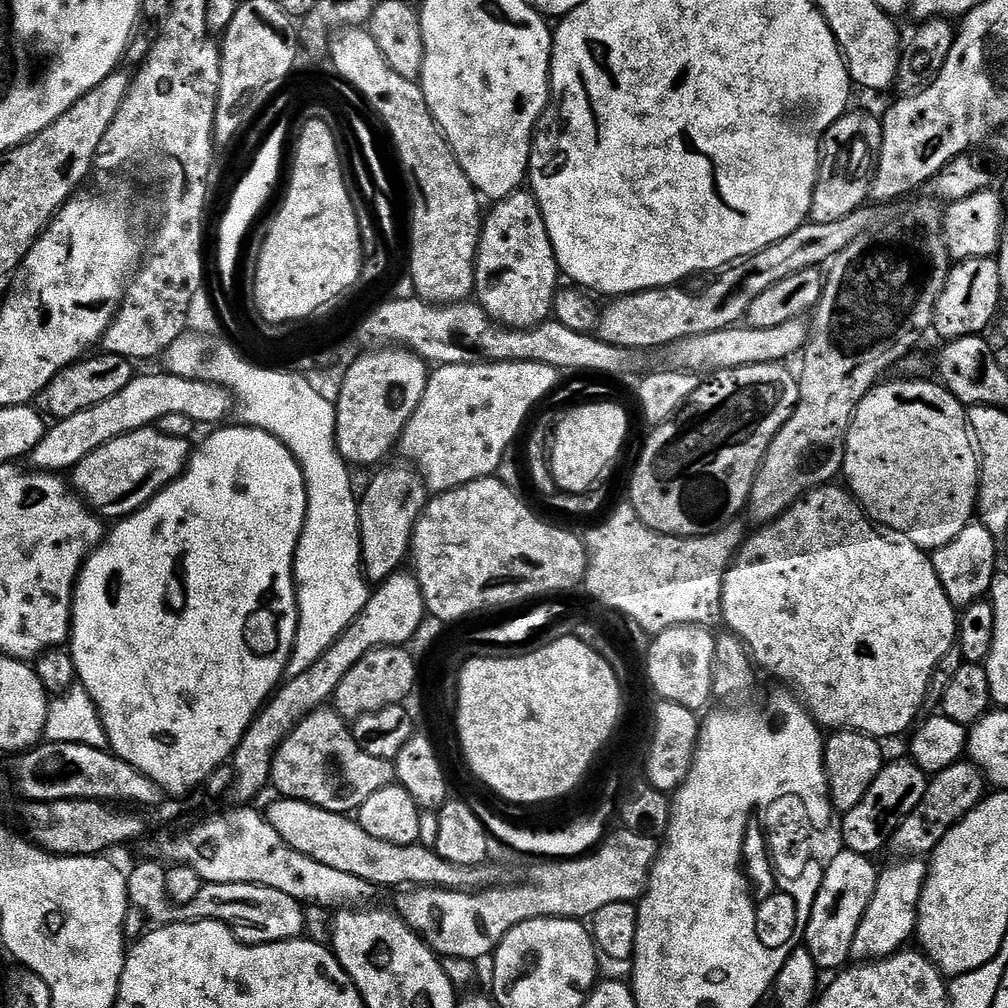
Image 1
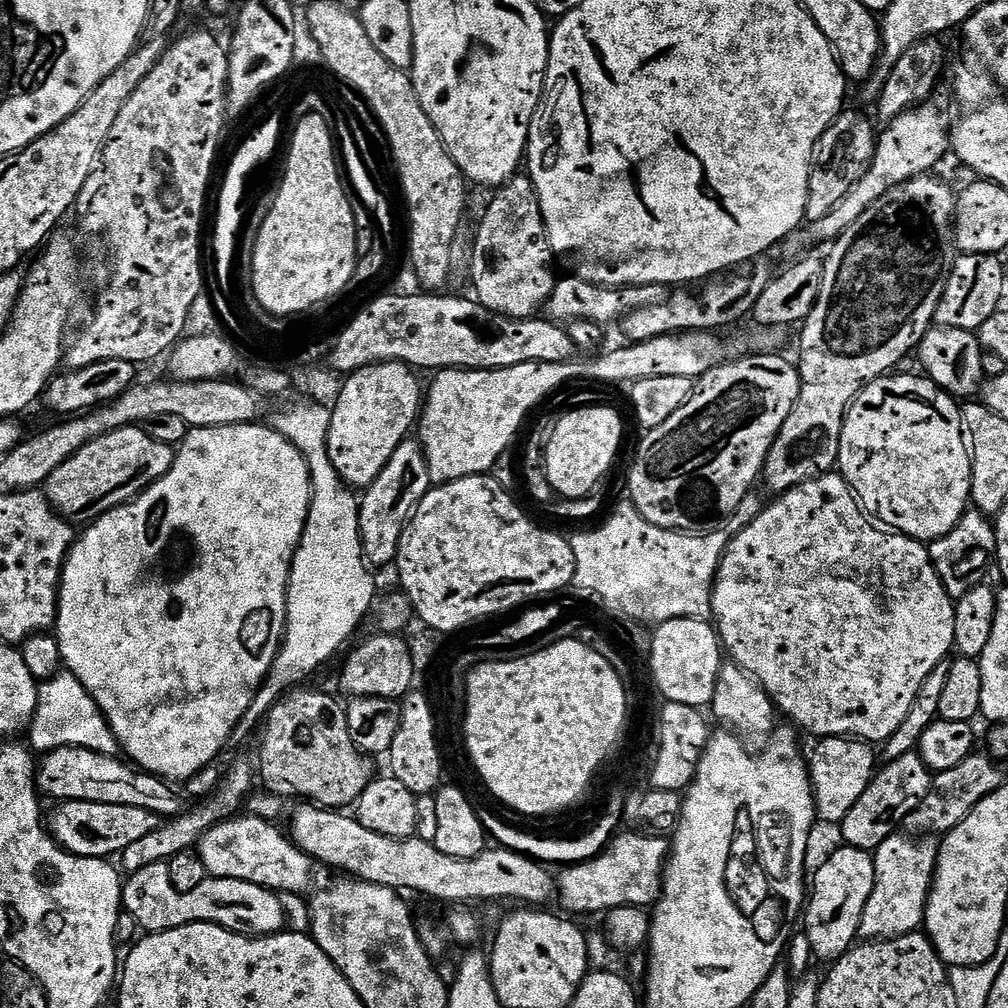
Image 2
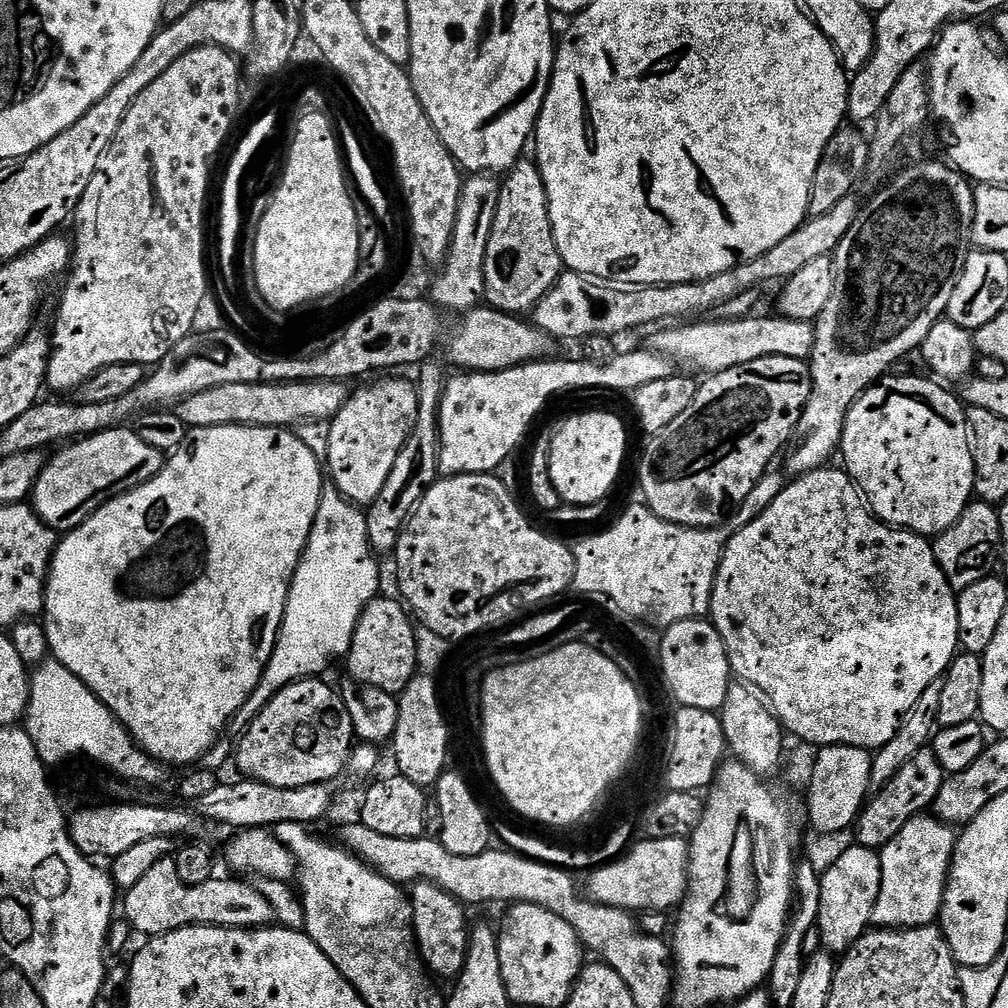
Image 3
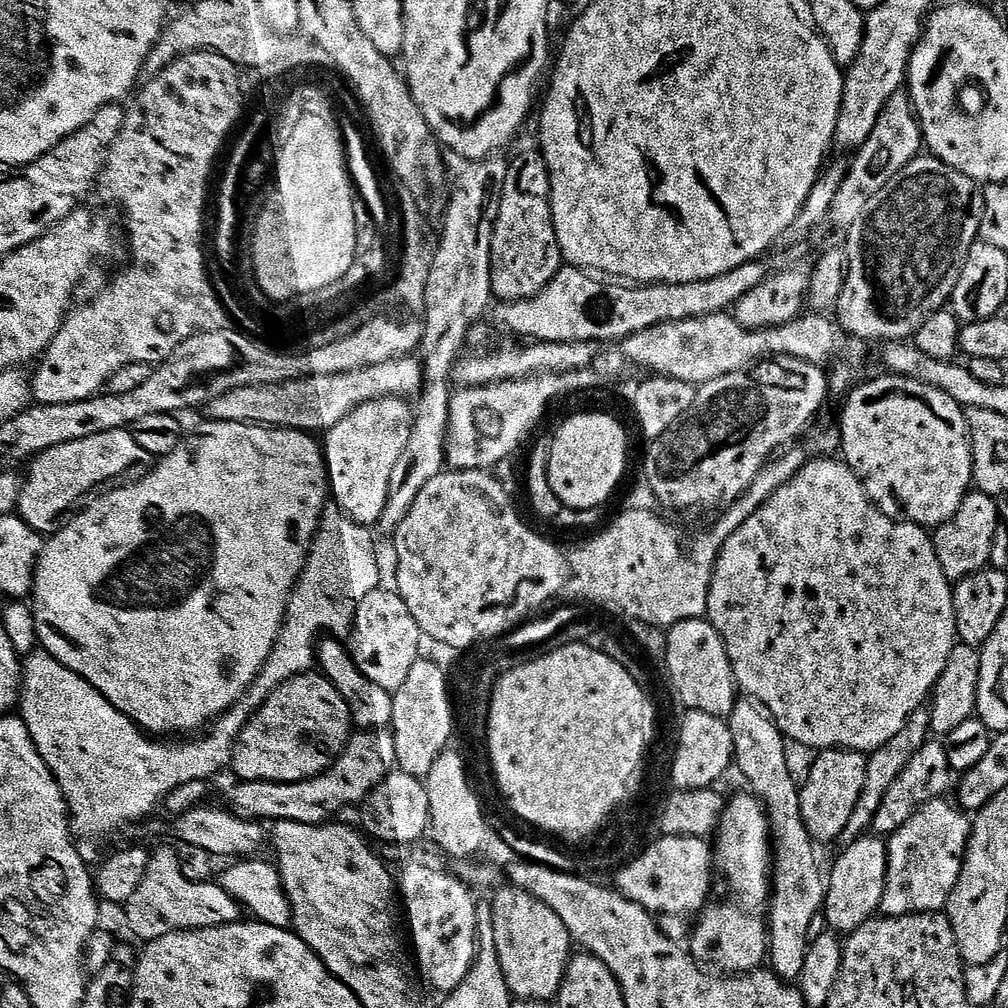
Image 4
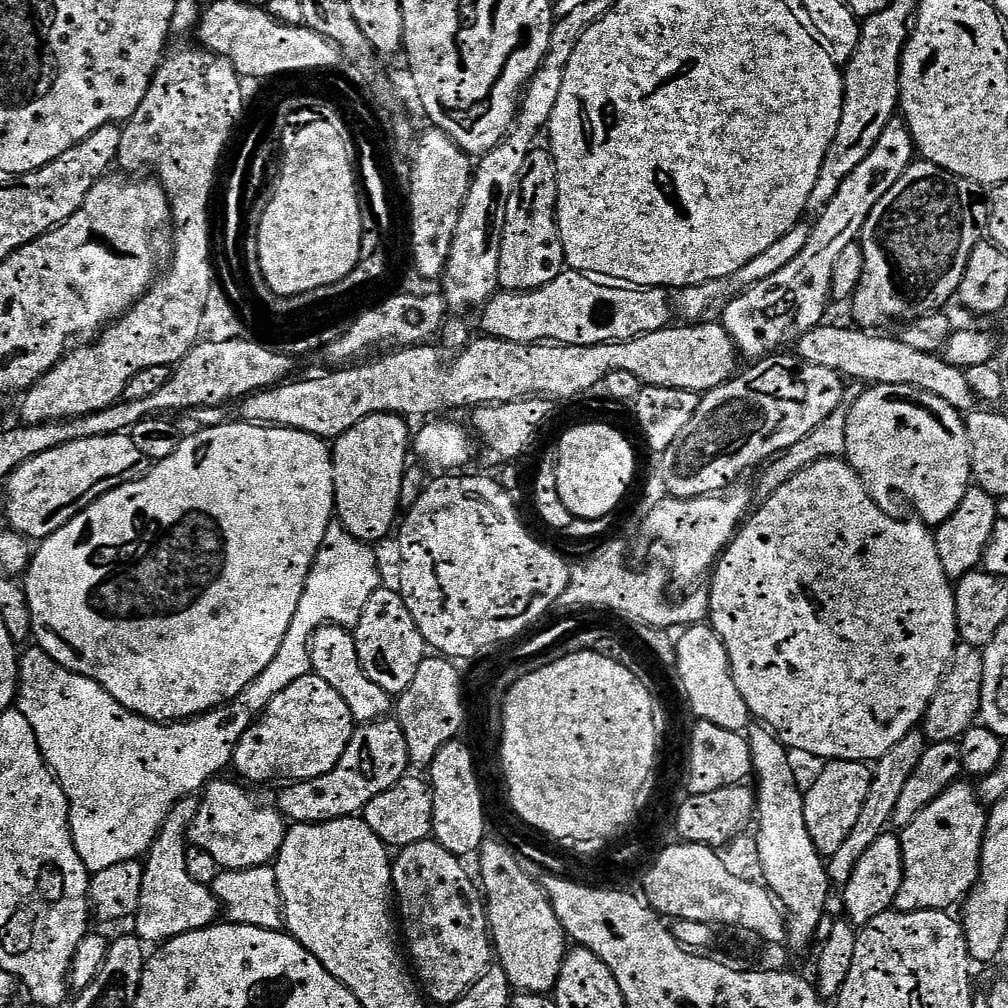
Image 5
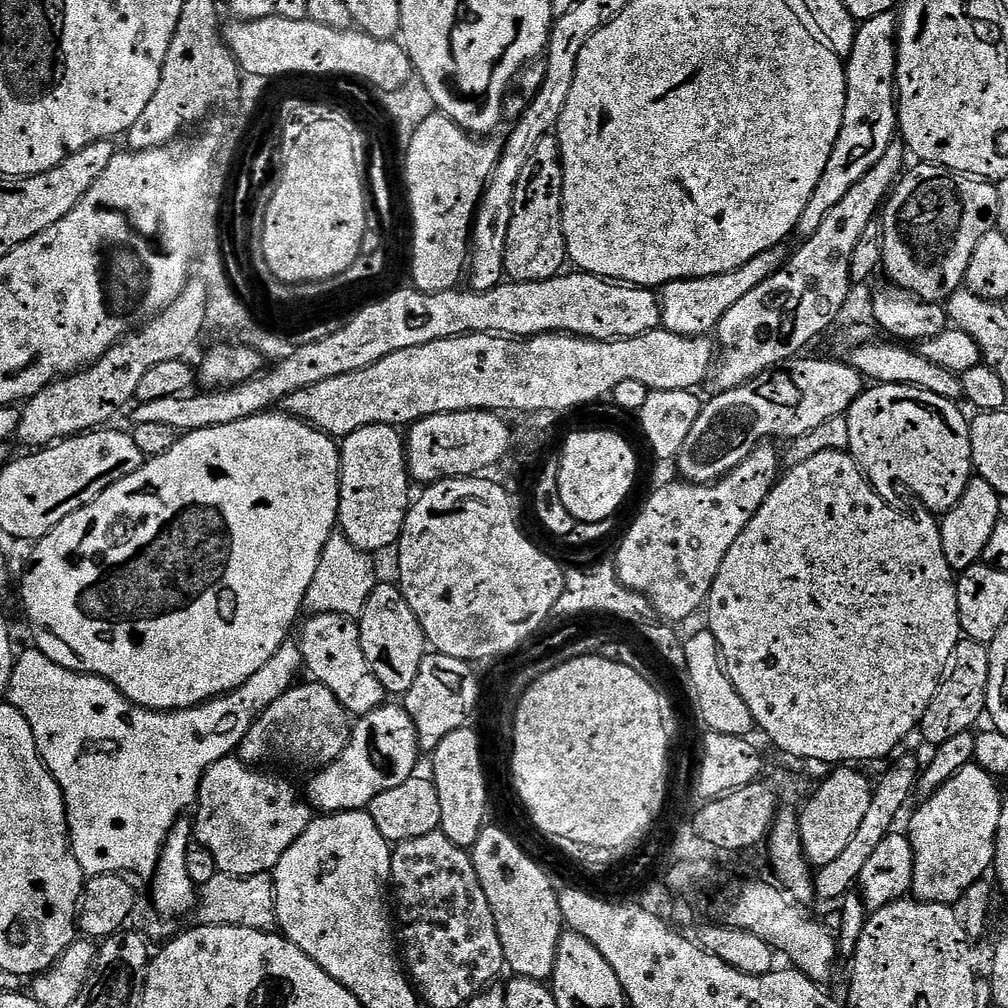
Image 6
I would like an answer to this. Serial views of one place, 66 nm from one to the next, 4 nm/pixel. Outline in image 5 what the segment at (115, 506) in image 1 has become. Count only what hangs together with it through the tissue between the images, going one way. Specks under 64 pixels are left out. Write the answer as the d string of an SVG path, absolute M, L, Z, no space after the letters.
M131 435L103 436L102 438L82 438L78 442L66 442L66 446L58 446L54 450L46 450L46 454L38 454L30 458L22 466L18 466L8 475L8 501L4 504L4 512L8 515L7 527L13 532L32 542L39 542L54 534L66 522L70 522L86 506L90 506L100 496L106 495L123 484L129 484L145 475L150 467L150 461L138 446L134 446Z

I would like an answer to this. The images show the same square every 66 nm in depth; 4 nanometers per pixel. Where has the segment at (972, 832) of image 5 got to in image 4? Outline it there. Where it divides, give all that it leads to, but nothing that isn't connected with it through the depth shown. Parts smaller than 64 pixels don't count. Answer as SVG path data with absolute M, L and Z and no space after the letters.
M941 798L922 806L910 822L887 837L888 873L880 912L885 916L912 916L916 912L936 914L947 909L950 894L962 874L971 833L969 813L951 799Z

